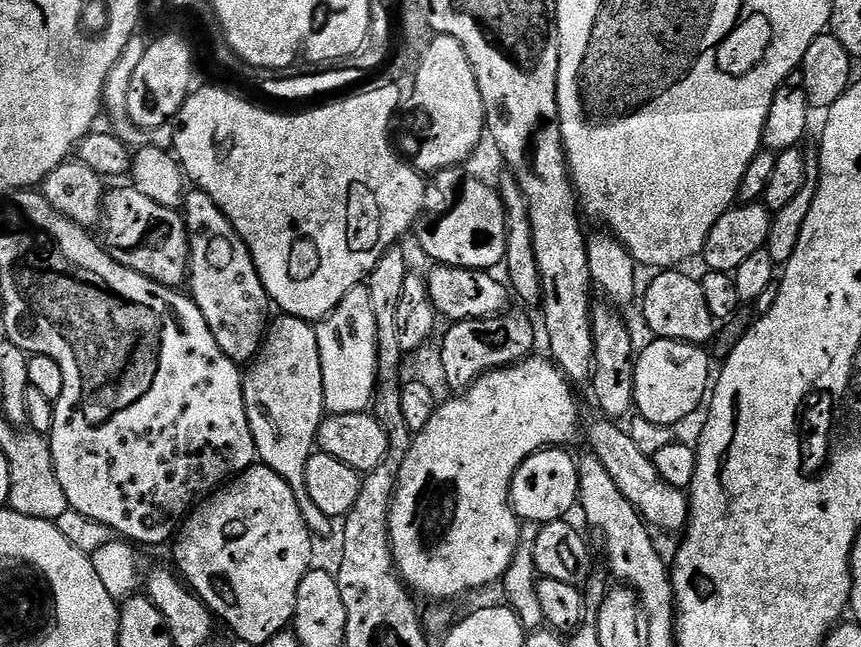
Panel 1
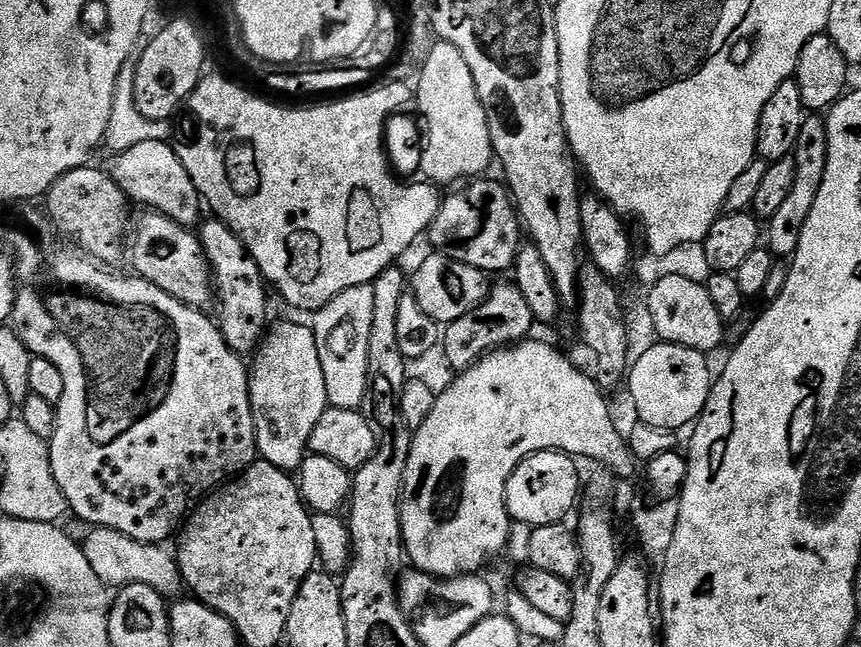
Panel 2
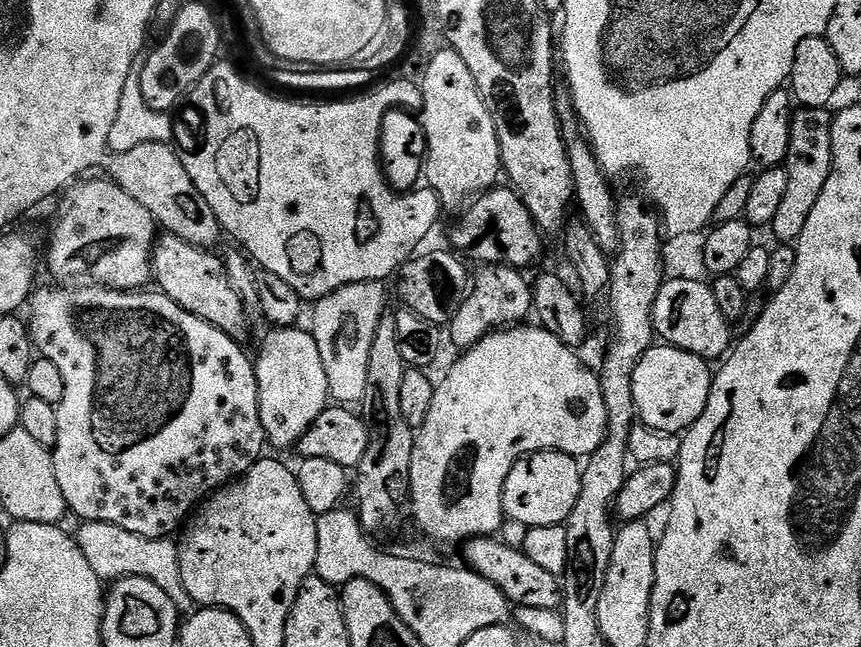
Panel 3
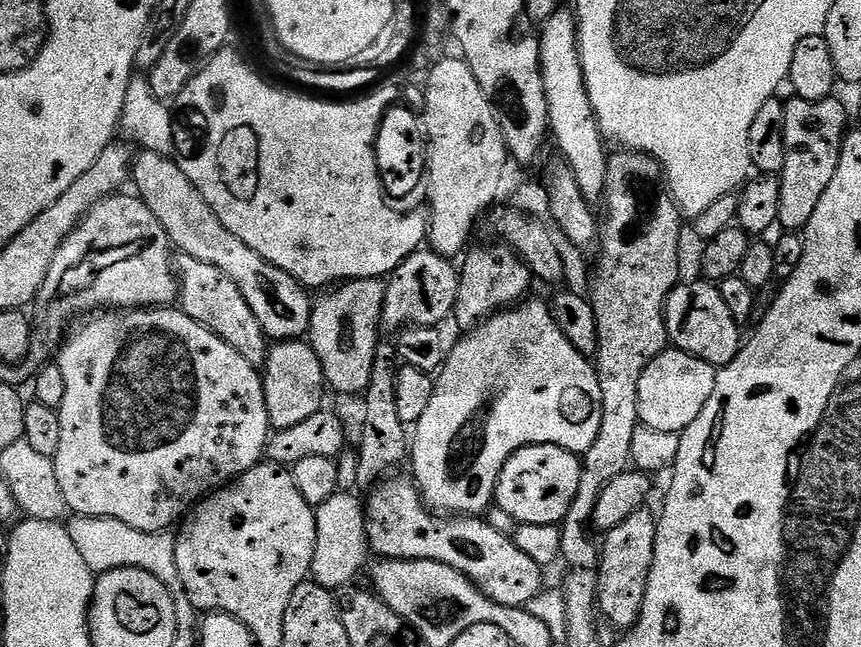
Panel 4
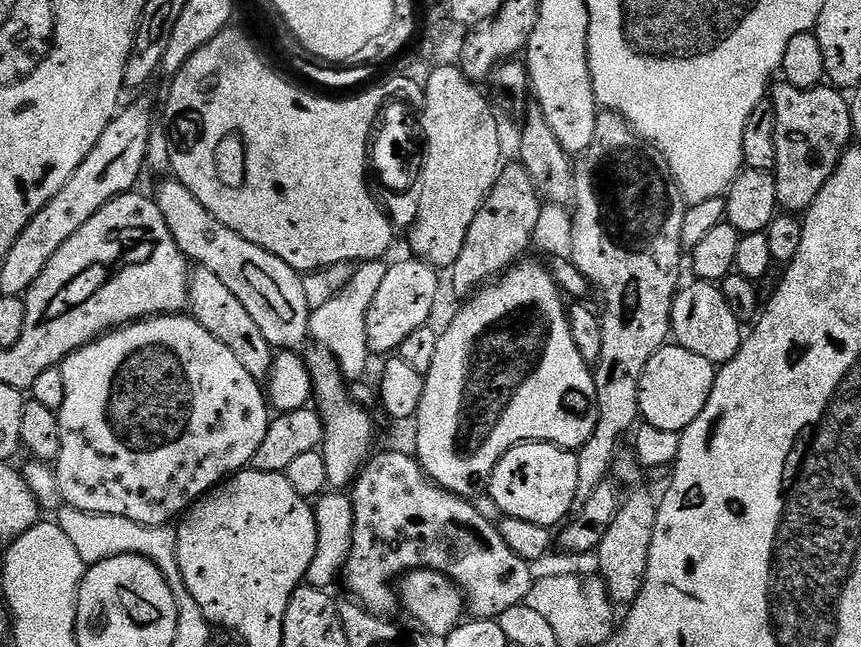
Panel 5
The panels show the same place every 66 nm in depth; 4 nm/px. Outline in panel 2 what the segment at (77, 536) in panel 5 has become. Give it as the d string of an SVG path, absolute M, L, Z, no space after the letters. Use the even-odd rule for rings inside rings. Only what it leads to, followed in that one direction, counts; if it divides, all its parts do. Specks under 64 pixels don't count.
M93 527L89 532L92 533L82 540L86 562L90 562L90 570L94 570L94 574L98 574L98 578L109 589L119 590L128 584L145 584L158 590L158 594L165 598L179 597L179 592L185 591L179 559L173 553L171 556L164 544L138 542L113 528Z

